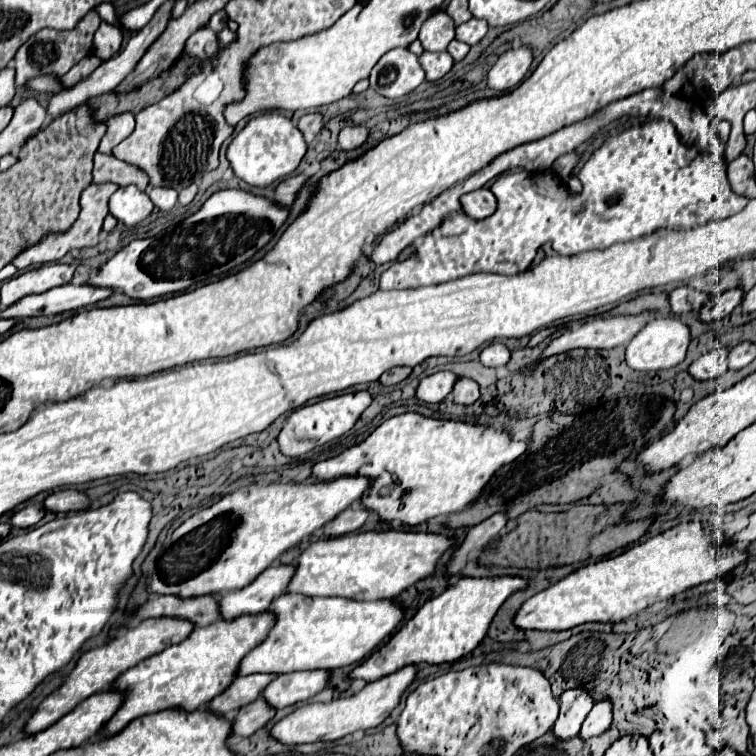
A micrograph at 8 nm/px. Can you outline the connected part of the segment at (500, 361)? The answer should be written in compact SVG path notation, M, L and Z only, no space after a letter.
M492 343L492 345L484 347L480 353L480 361L486 367L502 367L508 363L508 359L510 359L510 351L502 343Z

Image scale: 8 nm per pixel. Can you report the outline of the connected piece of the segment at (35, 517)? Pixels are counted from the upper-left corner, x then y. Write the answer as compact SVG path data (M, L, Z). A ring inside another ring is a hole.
M24 507L24 509L16 511L16 513L10 517L10 525L12 525L12 527L22 527L22 529L26 529L26 527L36 525L42 517L44 517L42 507Z

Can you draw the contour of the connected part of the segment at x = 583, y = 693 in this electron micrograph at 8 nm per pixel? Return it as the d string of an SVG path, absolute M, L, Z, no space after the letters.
M568 689L560 695L560 717L554 723L554 735L558 739L570 739L580 733L586 713L594 707L594 697L586 689Z

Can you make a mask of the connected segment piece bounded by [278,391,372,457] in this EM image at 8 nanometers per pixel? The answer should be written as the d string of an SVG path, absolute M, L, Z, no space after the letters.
M356 391L356 393L344 393L338 397L332 397L332 399L322 399L318 403L304 405L304 407L292 411L292 415L286 419L286 423L278 435L280 451L288 457L298 457L302 453L312 451L314 447L320 447L332 439L342 437L346 431L350 431L354 427L354 423L358 421L362 411L370 405L370 401L372 401L372 397L368 391Z

